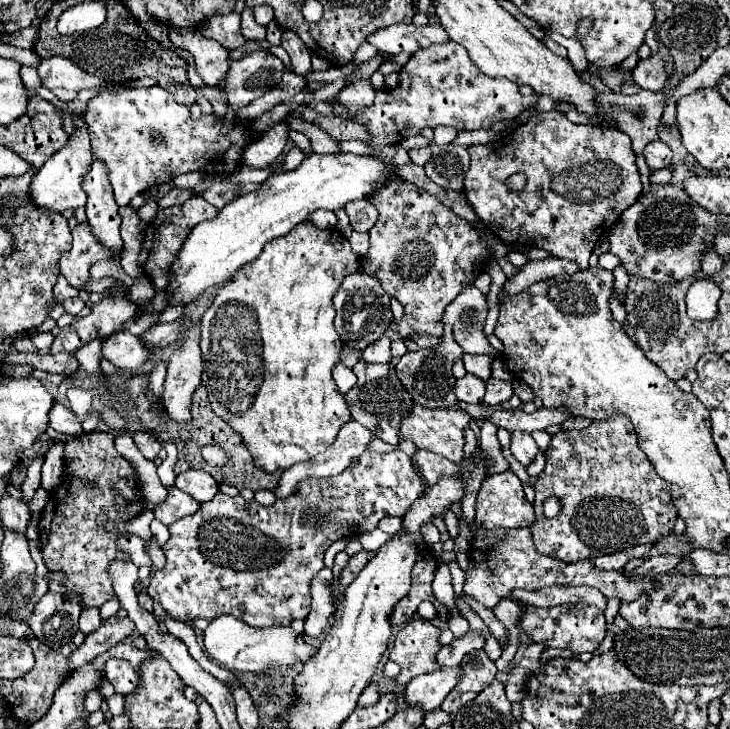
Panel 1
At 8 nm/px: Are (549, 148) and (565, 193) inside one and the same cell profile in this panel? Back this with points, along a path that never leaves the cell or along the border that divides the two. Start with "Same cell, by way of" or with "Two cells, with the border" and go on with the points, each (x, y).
Same cell, by way of (556, 169)

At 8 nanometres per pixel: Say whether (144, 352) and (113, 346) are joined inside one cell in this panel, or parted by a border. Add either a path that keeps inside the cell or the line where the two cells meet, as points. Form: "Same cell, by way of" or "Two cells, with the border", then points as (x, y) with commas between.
Same cell, by way of (140, 355)

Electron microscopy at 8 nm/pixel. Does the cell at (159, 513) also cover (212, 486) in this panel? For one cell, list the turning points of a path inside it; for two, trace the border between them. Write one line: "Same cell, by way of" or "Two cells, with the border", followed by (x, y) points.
Two cells, with the border (175, 485), (201, 504)

